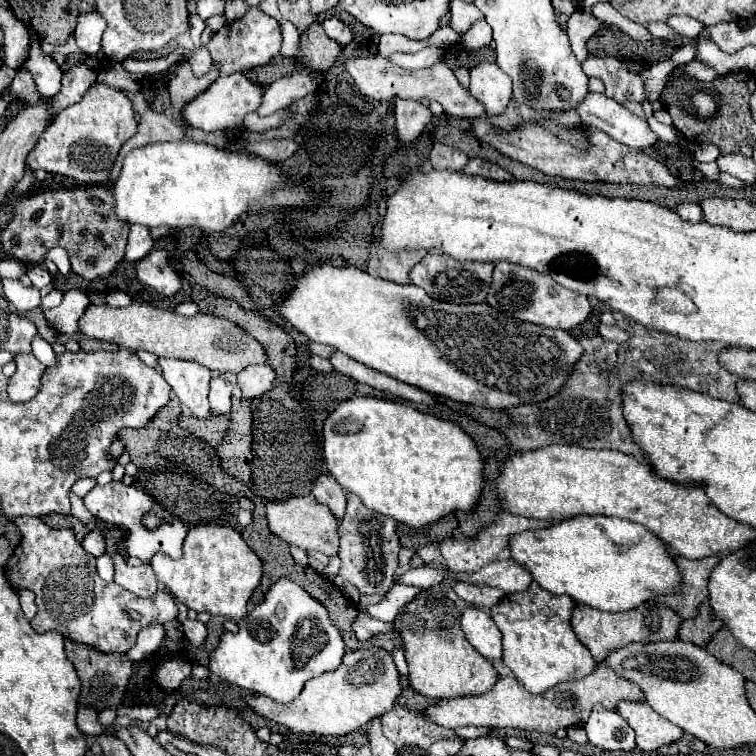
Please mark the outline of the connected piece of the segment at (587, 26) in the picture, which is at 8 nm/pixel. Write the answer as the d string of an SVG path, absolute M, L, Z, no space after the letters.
M574 12L568 22L566 22L566 32L572 44L572 50L576 54L576 60L582 64L588 58L586 52L586 40L597 32L604 23L590 14L584 12Z

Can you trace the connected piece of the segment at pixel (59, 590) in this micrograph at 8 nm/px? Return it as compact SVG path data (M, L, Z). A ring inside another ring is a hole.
M18 516L14 524L22 532L22 540L4 566L4 572L14 590L24 588L34 592L38 612L30 624L36 632L54 630L64 638L88 644L100 652L124 654L136 644L140 628L150 622L168 622L176 618L178 608L166 592L158 590L152 598L140 598L114 582L104 582L96 572L96 558L80 546L72 530L54 530L32 516ZM130 612L140 614L140 618L134 620Z

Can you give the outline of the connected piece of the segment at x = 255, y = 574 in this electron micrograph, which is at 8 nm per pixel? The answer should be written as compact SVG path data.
M216 524L190 528L180 560L156 554L150 566L158 582L166 584L182 604L196 612L210 612L230 620L242 620L246 616L246 604L262 580L262 562L250 552L242 536L232 528Z

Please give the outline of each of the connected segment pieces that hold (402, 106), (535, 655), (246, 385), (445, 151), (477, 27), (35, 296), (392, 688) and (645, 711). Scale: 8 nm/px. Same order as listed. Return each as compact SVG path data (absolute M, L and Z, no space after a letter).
M394 98L394 116L396 116L398 136L406 144L414 142L422 134L424 126L432 118L432 112L426 106L422 106L418 100Z
M532 582L526 592L510 594L492 606L492 620L502 632L502 660L530 694L542 694L554 684L576 680L590 674L594 668L592 654L570 628L572 608L570 596L554 596L536 582Z
M252 364L246 366L244 372L238 372L238 386L242 388L242 394L246 398L256 398L262 396L272 388L274 382L274 372L268 364Z
M434 144L432 152L430 152L430 162L436 170L444 170L444 168L462 170L468 162L468 156L464 152L460 152L458 148L444 146L444 144Z
M484 18L476 20L476 22L470 26L470 30L462 36L462 44L464 44L466 48L470 48L470 50L472 50L472 48L488 46L490 40L492 40L492 30L490 30L490 26L486 24Z
M2 280L4 294L6 298L22 312L30 312L34 308L40 308L40 290L33 286L22 286L18 280Z
M370 648L346 652L342 664L334 672L326 672L318 678L312 678L304 684L300 696L288 704L276 704L264 696L246 696L246 704L266 720L272 720L296 734L312 736L342 736L354 730L360 730L368 720L382 716L394 706L394 700L400 696L398 670L392 656L386 650Z
M622 700L616 706L616 712L634 728L638 748L646 752L658 750L662 744L672 744L682 736L682 730L656 714L646 702L630 702Z

